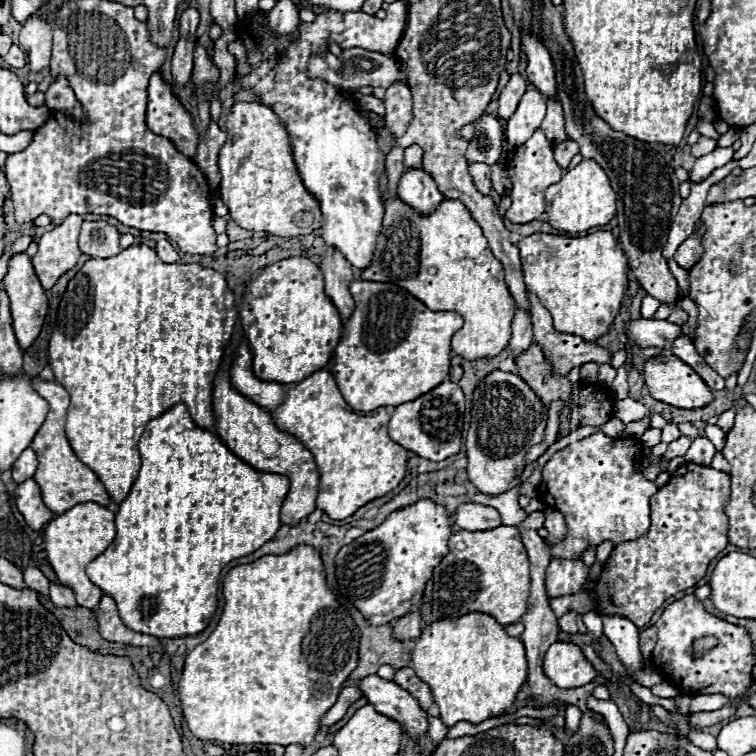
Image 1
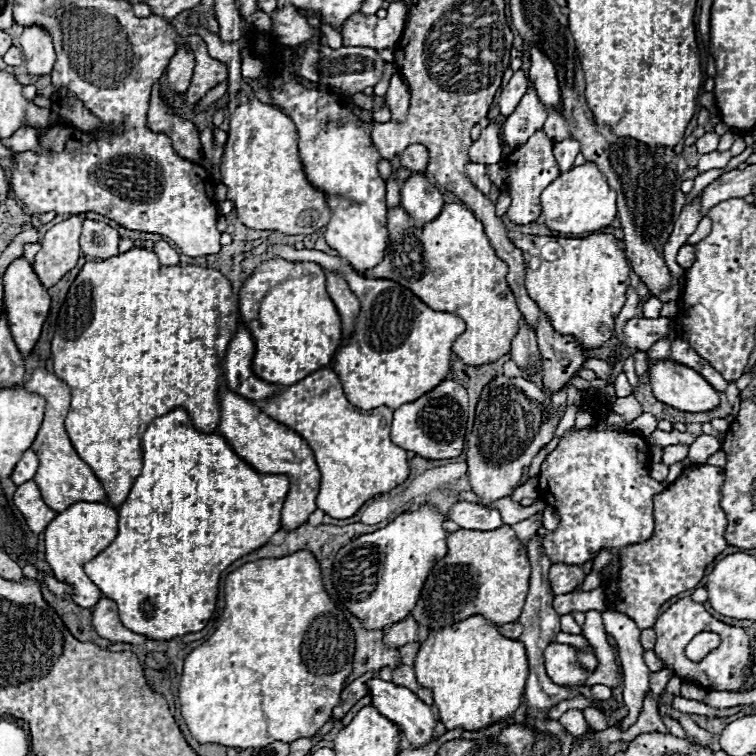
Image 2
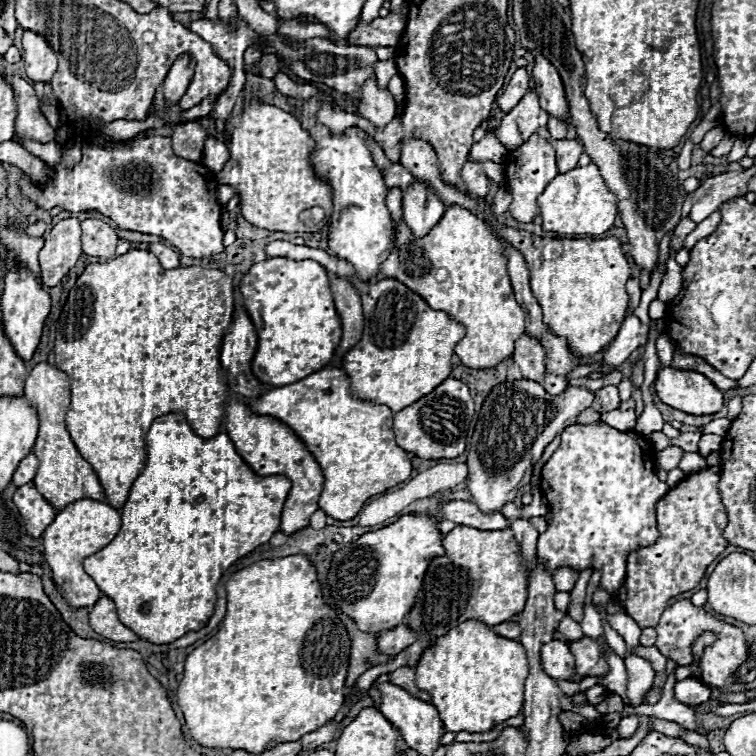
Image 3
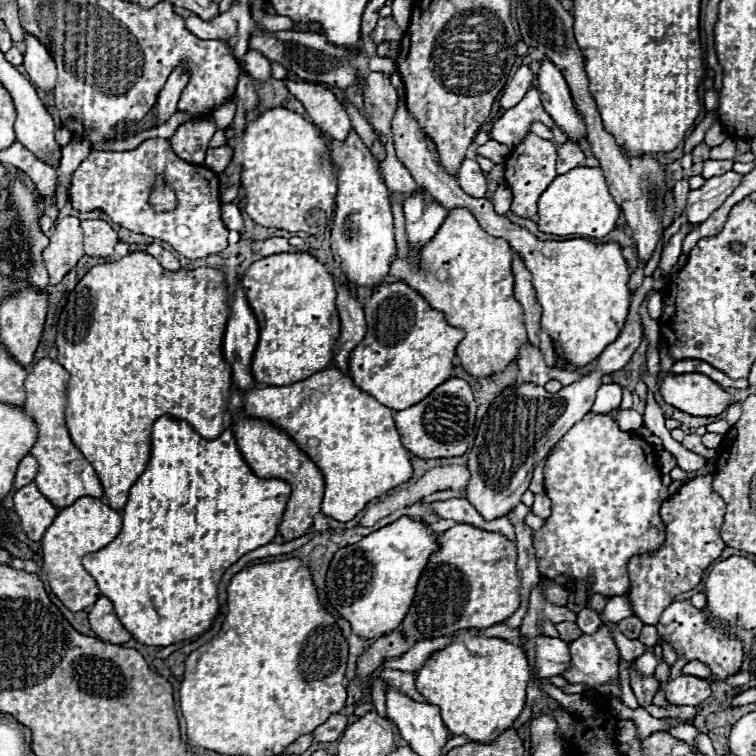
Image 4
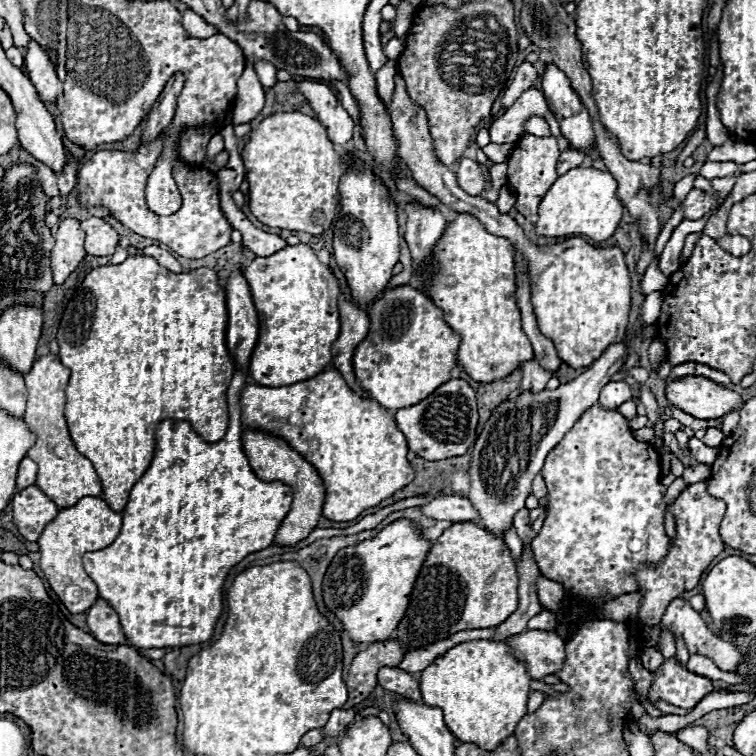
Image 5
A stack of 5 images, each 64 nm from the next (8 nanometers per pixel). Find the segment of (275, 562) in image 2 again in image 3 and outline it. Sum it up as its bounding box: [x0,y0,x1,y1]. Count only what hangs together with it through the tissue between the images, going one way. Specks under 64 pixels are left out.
[178,554,350,754]

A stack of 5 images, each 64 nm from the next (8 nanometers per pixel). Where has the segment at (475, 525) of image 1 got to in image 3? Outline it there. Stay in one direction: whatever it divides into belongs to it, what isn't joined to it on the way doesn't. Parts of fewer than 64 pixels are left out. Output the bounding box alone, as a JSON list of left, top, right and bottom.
[442,500,510,530]

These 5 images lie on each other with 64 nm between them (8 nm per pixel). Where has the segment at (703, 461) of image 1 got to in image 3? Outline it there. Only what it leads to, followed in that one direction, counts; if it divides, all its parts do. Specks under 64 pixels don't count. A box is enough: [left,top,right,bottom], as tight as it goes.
[698,434,722,456]

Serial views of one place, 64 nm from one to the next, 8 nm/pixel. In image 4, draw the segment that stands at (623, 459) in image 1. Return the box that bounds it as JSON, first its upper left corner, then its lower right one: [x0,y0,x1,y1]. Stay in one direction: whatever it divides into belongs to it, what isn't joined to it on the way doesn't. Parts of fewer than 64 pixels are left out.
[534,411,668,596]

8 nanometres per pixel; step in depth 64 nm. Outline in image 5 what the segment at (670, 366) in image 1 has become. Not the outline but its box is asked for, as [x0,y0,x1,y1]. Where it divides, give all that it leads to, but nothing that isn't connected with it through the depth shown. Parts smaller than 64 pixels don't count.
[666,376,744,420]

